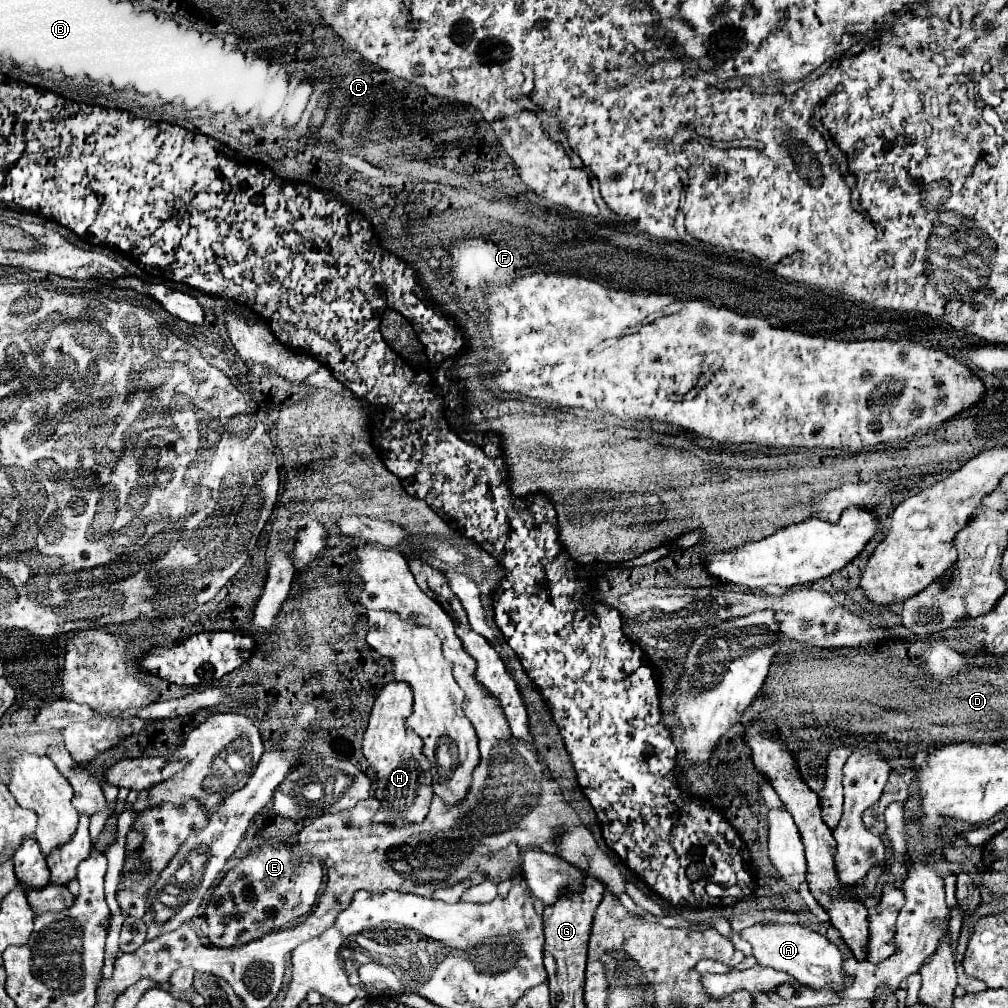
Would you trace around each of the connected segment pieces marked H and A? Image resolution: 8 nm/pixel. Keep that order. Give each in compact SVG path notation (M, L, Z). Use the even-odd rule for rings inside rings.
M390 681L378 693L370 721L364 733L362 751L368 763L376 771L376 799L380 801L380 809L376 813L376 821L386 823L420 823L424 821L430 799L432 799L432 773L430 761L422 755L422 739L406 729L406 719L412 711L412 689L406 683Z
M766 923L766 925L752 925L744 931L740 931L742 939L746 939L752 945L754 957L758 965L772 967L776 971L784 971L792 975L798 983L822 991L830 989L838 995L846 991L848 985L852 985L852 977L848 977L842 969L844 957L836 943L828 941L820 933L804 927L804 925L778 925L778 923Z

